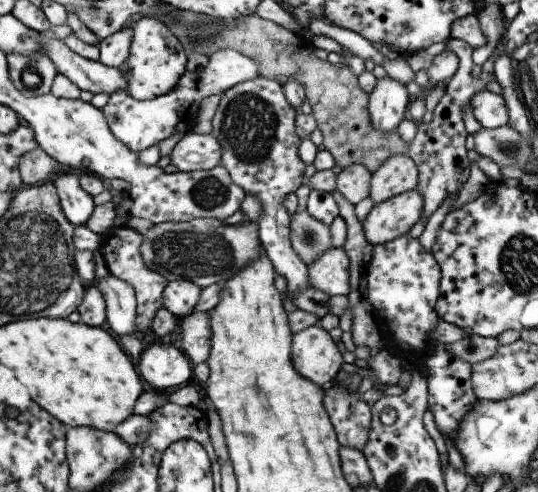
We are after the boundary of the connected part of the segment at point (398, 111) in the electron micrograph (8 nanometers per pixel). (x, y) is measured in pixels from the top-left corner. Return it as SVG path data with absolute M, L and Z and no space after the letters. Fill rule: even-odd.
M391 76L377 80L369 96L369 116L375 130L395 132L401 120L408 117L411 100L405 84L393 80Z

